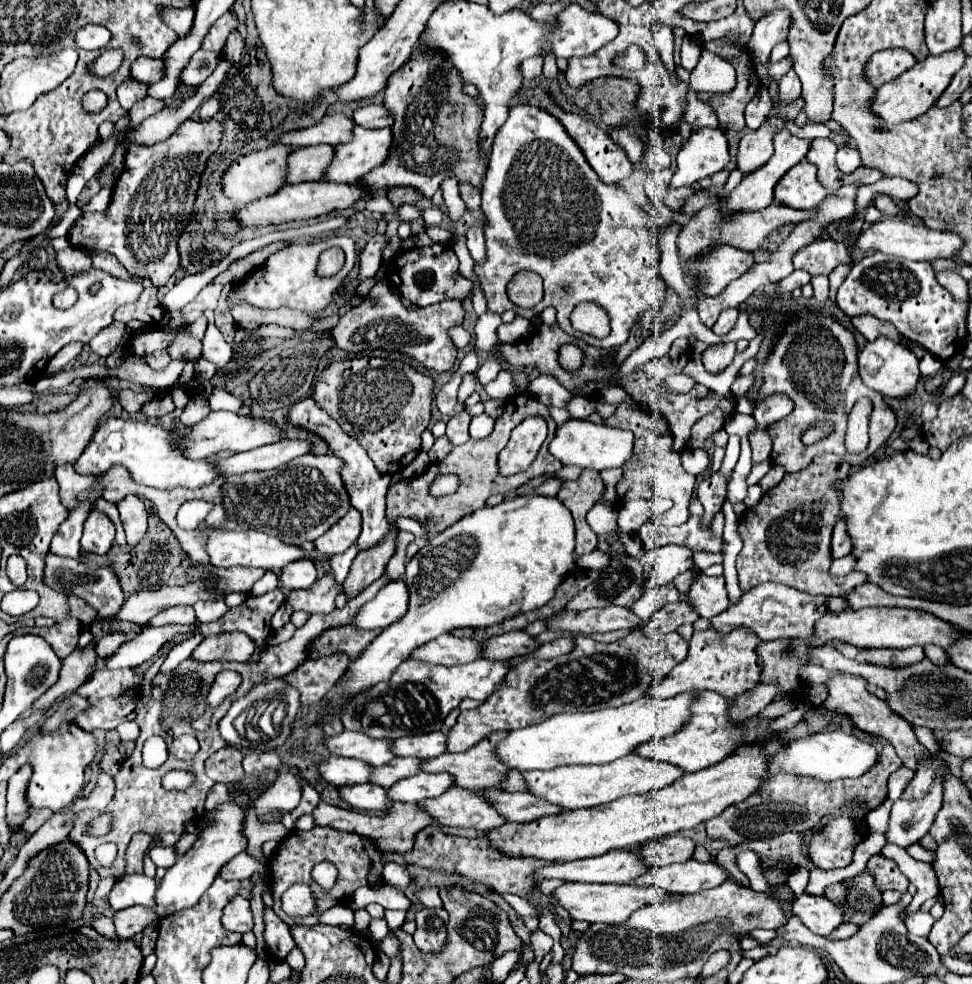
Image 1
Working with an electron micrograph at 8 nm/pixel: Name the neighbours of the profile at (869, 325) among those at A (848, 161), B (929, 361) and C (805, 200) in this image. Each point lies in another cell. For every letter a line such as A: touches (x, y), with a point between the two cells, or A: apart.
A: apart
B: apart
C: apart

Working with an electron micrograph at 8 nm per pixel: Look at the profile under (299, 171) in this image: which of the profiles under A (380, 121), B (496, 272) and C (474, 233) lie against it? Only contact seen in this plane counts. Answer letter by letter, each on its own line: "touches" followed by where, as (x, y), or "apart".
A: apart
B: apart
C: apart

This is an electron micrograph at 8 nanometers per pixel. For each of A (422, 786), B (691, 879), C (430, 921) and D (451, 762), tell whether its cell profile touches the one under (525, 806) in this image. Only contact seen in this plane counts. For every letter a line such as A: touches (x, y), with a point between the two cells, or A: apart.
A: apart
B: apart
C: apart
D: touches (490, 788)

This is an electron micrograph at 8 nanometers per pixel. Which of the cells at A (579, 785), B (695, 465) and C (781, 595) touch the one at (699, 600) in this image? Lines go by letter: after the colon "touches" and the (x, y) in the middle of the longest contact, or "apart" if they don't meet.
A: apart
B: apart
C: touches (720, 612)

